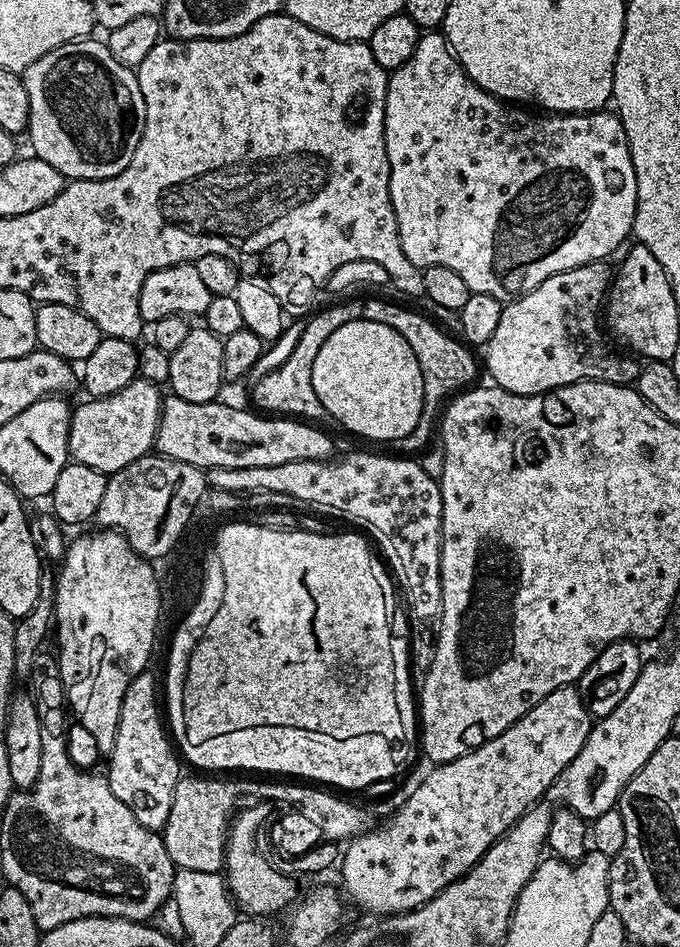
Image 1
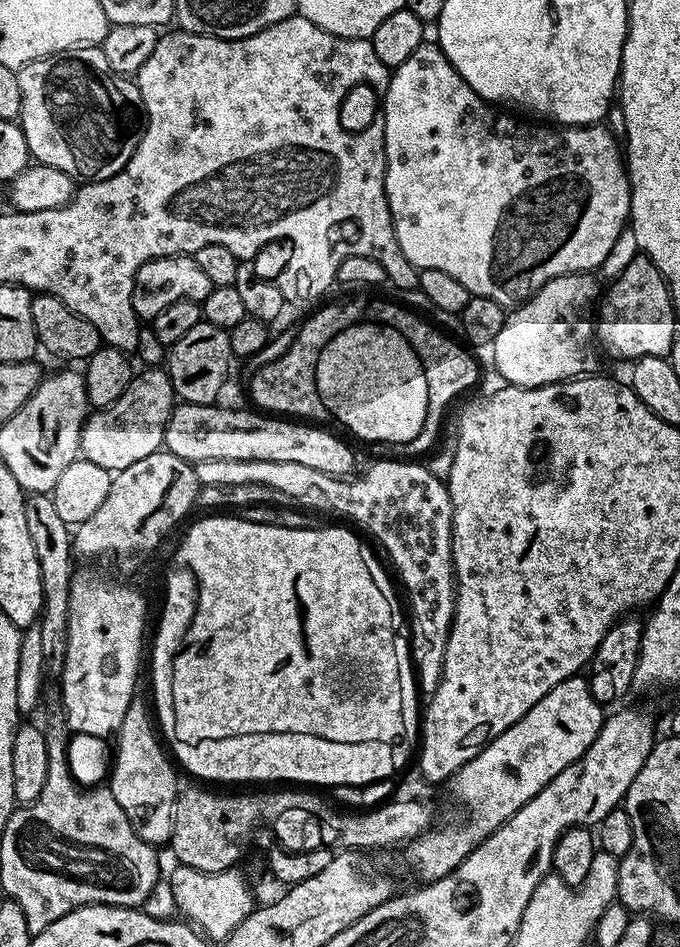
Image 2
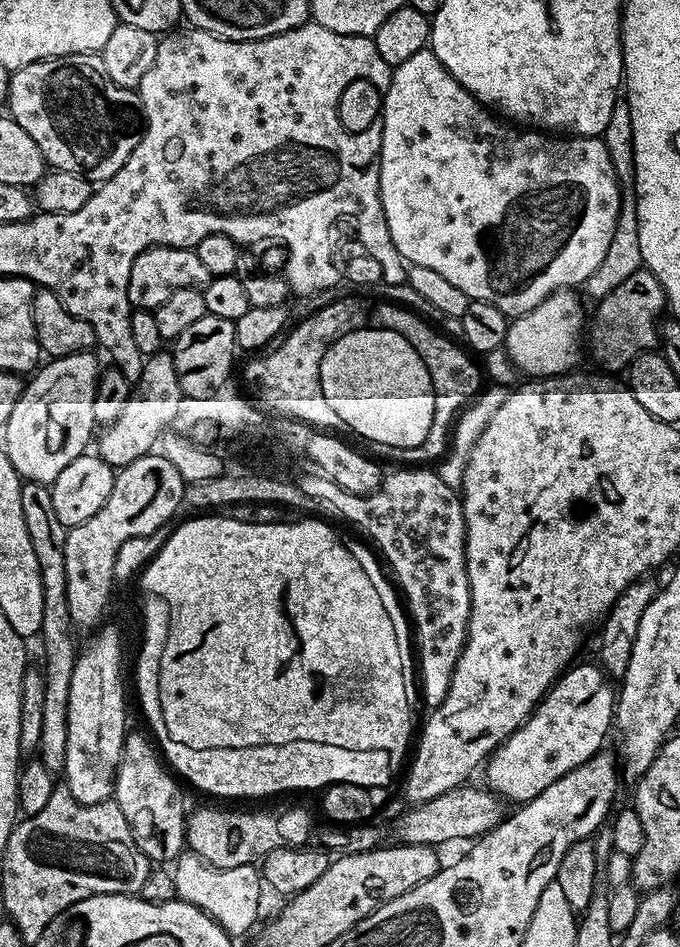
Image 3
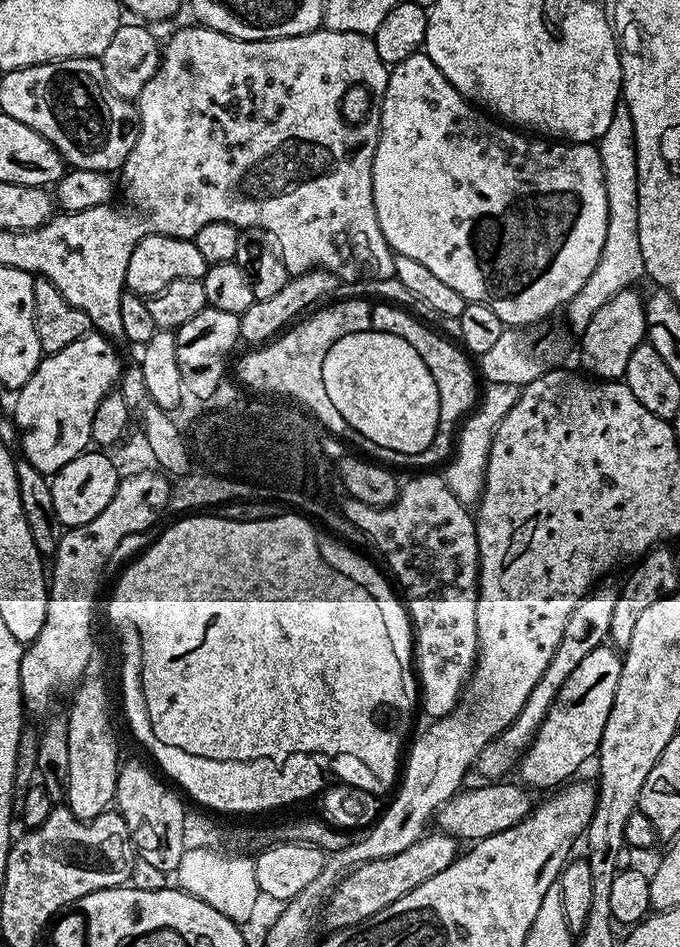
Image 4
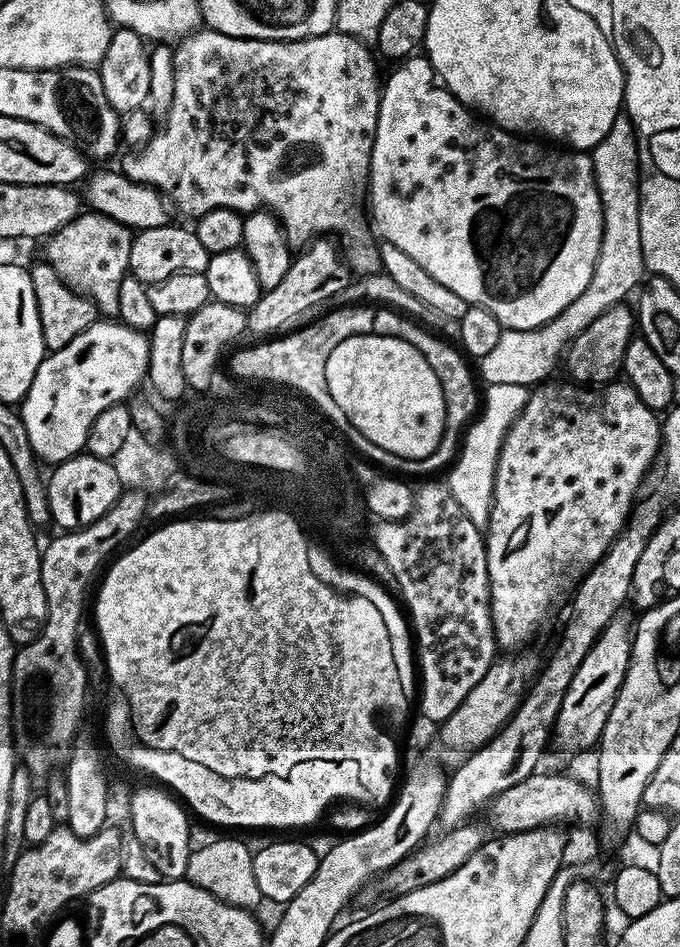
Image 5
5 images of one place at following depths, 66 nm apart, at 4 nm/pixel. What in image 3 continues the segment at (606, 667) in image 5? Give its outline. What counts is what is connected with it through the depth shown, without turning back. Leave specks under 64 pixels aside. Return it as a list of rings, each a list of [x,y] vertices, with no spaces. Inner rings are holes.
[[[595,663],[578,664],[561,675],[531,716],[488,757],[487,787],[505,801],[533,800],[550,782],[582,766],[605,747],[608,728],[610,732],[614,724],[614,688],[608,685],[603,668]]]

